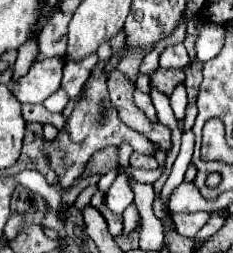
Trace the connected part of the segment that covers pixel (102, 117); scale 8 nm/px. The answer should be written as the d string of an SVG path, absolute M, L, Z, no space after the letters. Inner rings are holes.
M99 62L93 68L91 78L87 80L87 86L83 88L81 98L75 104L75 110L71 112L71 118L67 120L63 132L59 132L59 136L53 142L45 144L45 150L51 158L51 166L57 172L59 186L63 188L63 192L71 190L73 182L83 174L83 168L89 162L89 158L93 156L93 152L97 152L103 146L131 144L135 152L141 152L141 154L147 154L147 156L153 154L153 142L149 142L143 134L139 134L139 132L131 130L129 126L125 126L125 122L119 118L117 110L113 108L113 104L109 100L109 94L107 94L107 84L105 84L107 78L103 74L103 64L105 62Z

